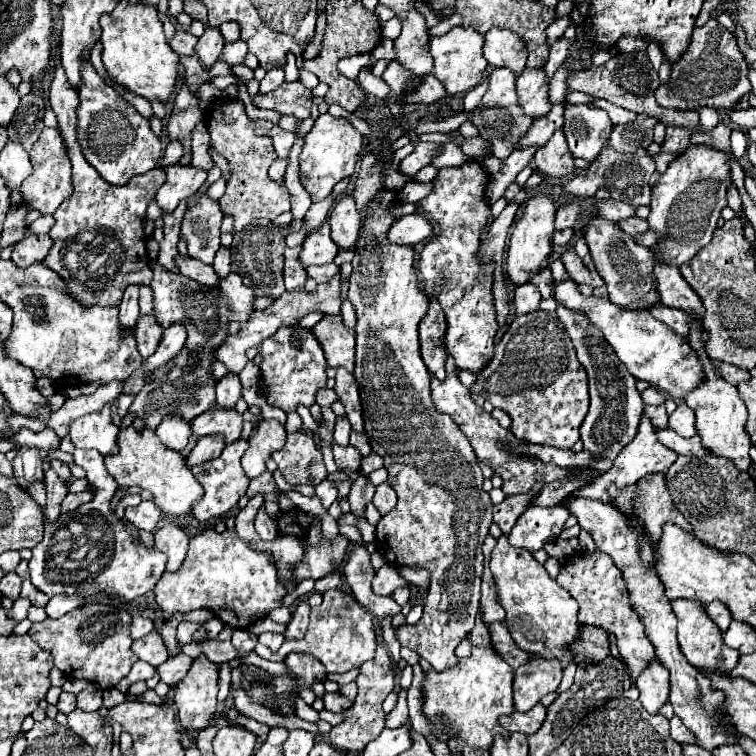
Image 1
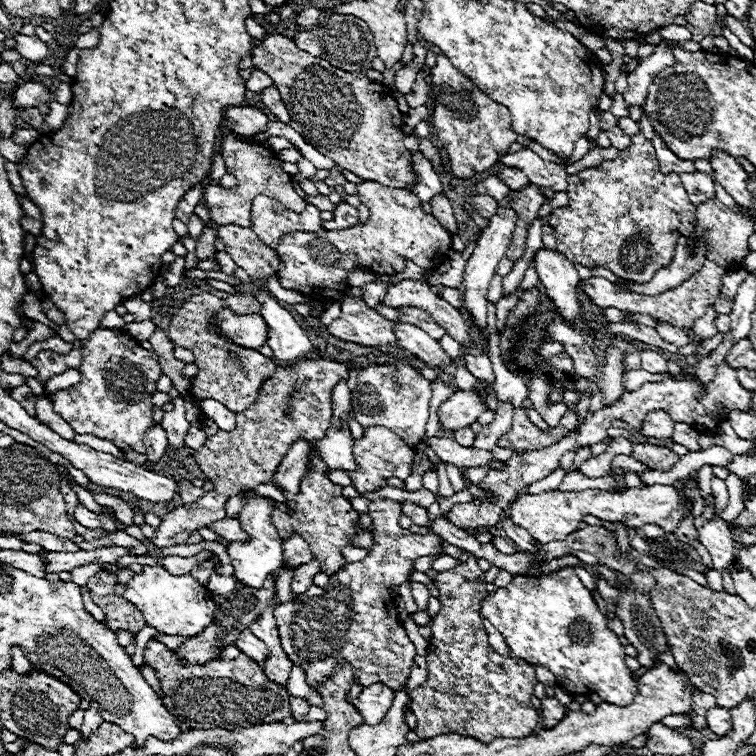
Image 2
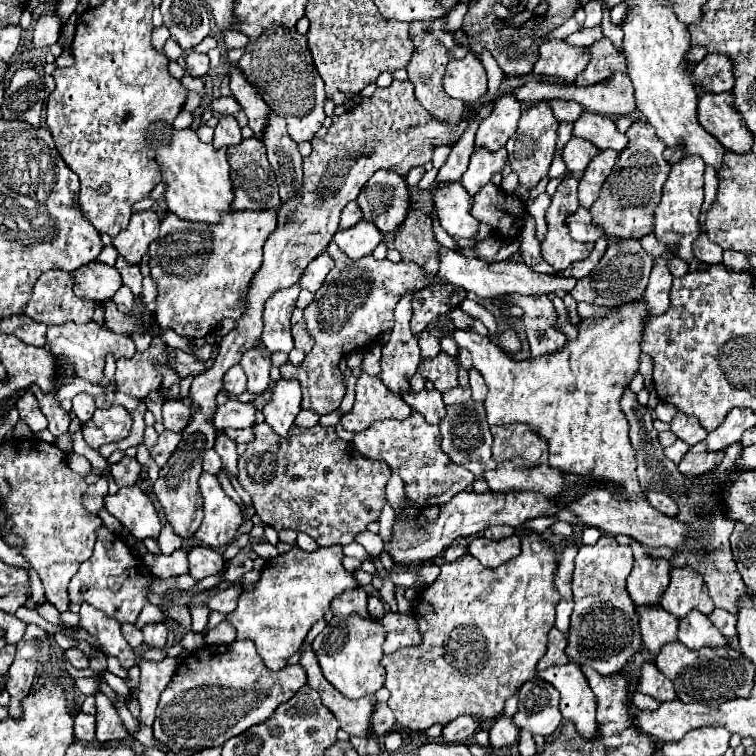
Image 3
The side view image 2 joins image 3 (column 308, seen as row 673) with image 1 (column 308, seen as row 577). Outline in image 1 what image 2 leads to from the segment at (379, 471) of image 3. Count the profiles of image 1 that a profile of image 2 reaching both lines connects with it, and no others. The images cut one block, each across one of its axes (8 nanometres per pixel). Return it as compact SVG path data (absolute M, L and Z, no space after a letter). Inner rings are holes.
M294 432L288 434L286 446L272 454L278 470L288 484L320 484L326 478L326 466L322 462L322 452L316 448L310 436Z

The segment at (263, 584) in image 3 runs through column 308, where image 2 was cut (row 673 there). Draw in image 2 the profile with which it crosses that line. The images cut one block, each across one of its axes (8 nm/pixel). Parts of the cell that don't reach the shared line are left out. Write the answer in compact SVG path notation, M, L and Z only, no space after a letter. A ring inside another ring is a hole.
M562 568L536 580L514 576L506 588L498 588L480 606L480 616L504 636L510 656L548 668L566 692L598 692L600 698L618 706L634 698L636 680L632 680L632 670L624 664L624 646L606 628L606 618L572 568Z

